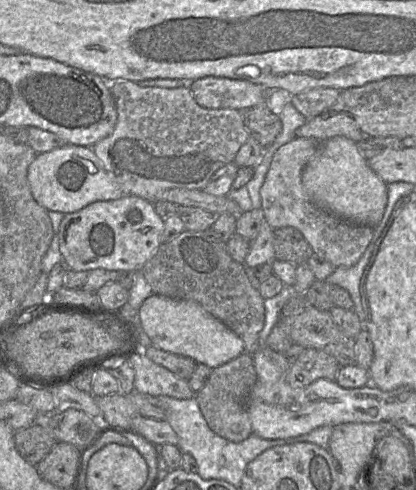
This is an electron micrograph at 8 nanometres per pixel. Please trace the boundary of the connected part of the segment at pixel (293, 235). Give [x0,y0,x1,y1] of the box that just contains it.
[273,226,314,266]

